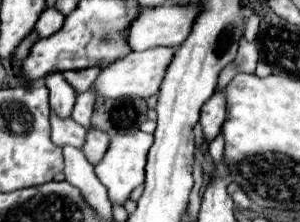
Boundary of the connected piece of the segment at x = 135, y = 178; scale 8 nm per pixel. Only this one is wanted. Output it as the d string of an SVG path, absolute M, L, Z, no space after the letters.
M135 131L135 133L125 133L125 135L115 135L111 139L111 145L105 153L105 157L101 159L101 163L95 167L97 177L101 179L101 183L107 187L109 199L115 205L125 205L125 201L129 199L129 193L143 185L145 181L145 157L147 151L153 143L153 135L143 133L143 131Z

